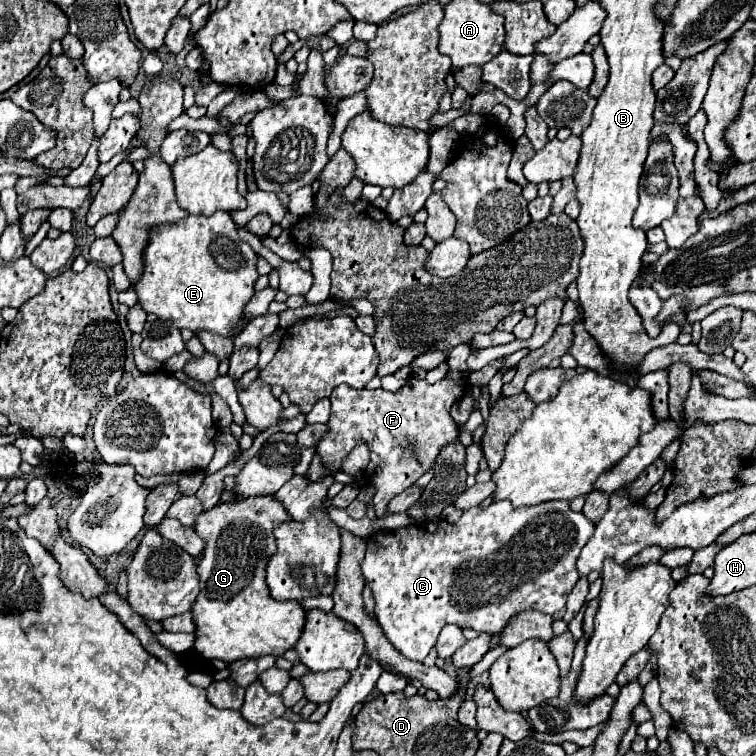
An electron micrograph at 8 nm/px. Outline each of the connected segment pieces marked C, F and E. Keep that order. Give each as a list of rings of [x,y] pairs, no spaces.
[[[497,500],[487,508],[473,506],[465,510],[455,524],[445,520],[419,520],[407,528],[369,536],[361,572],[373,590],[375,616],[389,642],[405,658],[423,662],[445,624],[499,634],[505,622],[517,612],[537,610],[553,614],[565,608],[567,596],[579,578],[575,560],[593,532],[595,524],[583,512],[573,512],[569,502],[557,500],[513,508],[509,500]]]
[[[411,374],[397,392],[383,388],[349,388],[341,384],[329,396],[329,432],[317,444],[317,456],[321,456],[321,462],[329,468],[329,474],[335,476],[341,472],[341,462],[349,456],[349,452],[359,444],[367,444],[371,460],[365,470],[365,480],[369,486],[377,488],[373,508],[377,518],[383,518],[389,514],[389,500],[415,484],[435,464],[437,452],[441,452],[445,444],[459,440],[459,426],[451,418],[451,406],[465,396],[469,384],[469,378],[445,378],[429,384],[415,374]]]
[[[215,212],[211,216],[187,216],[177,224],[163,224],[155,228],[145,250],[145,272],[135,284],[135,290],[145,312],[153,312],[161,320],[171,320],[179,330],[207,330],[223,338],[233,338],[233,328],[245,326],[243,312],[255,294],[257,278],[257,254],[247,242],[237,236],[237,226],[231,214]]]

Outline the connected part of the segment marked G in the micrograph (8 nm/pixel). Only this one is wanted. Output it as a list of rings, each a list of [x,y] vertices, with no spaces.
[[[275,496],[243,498],[233,504],[223,502],[197,518],[195,532],[205,540],[205,552],[213,552],[213,558],[197,560],[201,592],[193,604],[193,620],[197,624],[193,648],[203,658],[235,662],[265,654],[283,656],[301,638],[307,610],[299,602],[273,600],[265,584],[265,564],[277,552],[273,528],[285,520],[291,520],[291,516]]]

